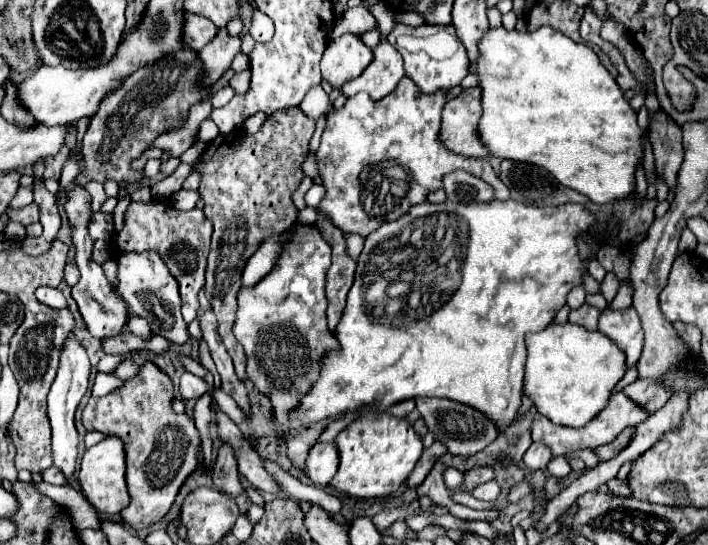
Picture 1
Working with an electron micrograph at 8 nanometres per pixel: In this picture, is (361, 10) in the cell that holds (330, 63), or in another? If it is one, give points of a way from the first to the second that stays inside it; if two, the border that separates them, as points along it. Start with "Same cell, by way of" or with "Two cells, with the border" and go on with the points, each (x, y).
Two cells, with the border (330, 38), (337, 38), (341, 35), (345, 35), (345, 33), (353, 33), (354, 35), (357, 35)

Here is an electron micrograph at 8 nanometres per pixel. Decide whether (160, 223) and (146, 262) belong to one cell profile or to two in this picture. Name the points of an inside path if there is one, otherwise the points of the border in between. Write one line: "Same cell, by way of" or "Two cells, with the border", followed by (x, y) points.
Two cells, with the border (113, 257), (131, 253), (142, 253), (143, 251), (155, 251), (156, 254), (159, 254), (160, 260), (165, 262), (171, 275), (176, 279), (182, 304)

